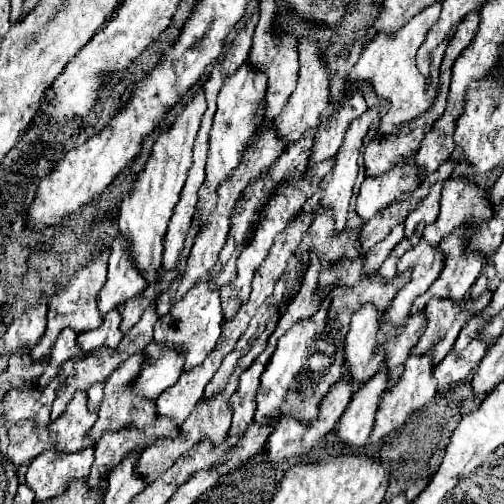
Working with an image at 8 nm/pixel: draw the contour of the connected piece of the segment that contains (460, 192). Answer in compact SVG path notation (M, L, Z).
M460 177L460 179L446 179L444 181L444 189L442 189L442 197L440 197L440 215L438 215L436 223L426 225L424 239L430 245L438 245L442 237L446 237L448 233L452 233L454 229L458 229L462 225L470 225L468 237L472 237L478 231L478 225L482 221L490 221L492 213L494 213L494 207L490 205L488 191L478 189L476 183L472 183L472 181L464 179L464 177Z

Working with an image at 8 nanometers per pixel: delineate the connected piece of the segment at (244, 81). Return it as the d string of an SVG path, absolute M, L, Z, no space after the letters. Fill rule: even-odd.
M248 61L230 75L230 81L224 81L220 93L218 93L218 111L214 117L214 127L210 131L210 151L208 151L208 161L206 161L206 181L200 189L200 201L198 201L198 209L200 209L200 219L202 223L206 223L208 215L216 209L216 187L218 183L226 181L234 167L238 165L244 149L246 149L246 141L252 137L256 123L252 121L252 115L256 113L256 107L260 105L260 101L266 95L266 73L258 73L258 69L250 69Z

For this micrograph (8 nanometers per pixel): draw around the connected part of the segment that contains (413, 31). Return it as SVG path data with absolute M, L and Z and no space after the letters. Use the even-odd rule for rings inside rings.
M430 5L430 7L422 9L422 13L414 15L396 33L384 33L384 31L376 33L370 39L370 43L366 45L360 61L354 65L350 79L352 81L370 81L374 85L376 93L390 101L388 113L380 121L380 133L386 133L386 135L396 133L404 123L408 123L410 119L414 119L430 109L434 95L436 95L436 87L438 87L438 69L442 63L442 55L444 55L444 49L454 33L450 33L450 37L446 37L446 41L442 41L442 45L438 45L438 49L434 49L434 53L432 53L430 85L426 83L426 77L416 67L416 51L424 43L426 33L438 21L438 17L440 17L440 5Z

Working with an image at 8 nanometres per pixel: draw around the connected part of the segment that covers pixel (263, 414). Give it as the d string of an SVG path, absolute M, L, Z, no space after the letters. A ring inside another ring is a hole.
M324 301L310 319L294 323L286 335L278 339L276 351L262 373L262 385L256 395L258 407L254 419L258 423L280 419L282 415L292 415L302 423L310 423L314 417L318 417L320 401L342 375L346 333L352 317L350 309L340 309L334 317L330 317L328 305L330 301Z

